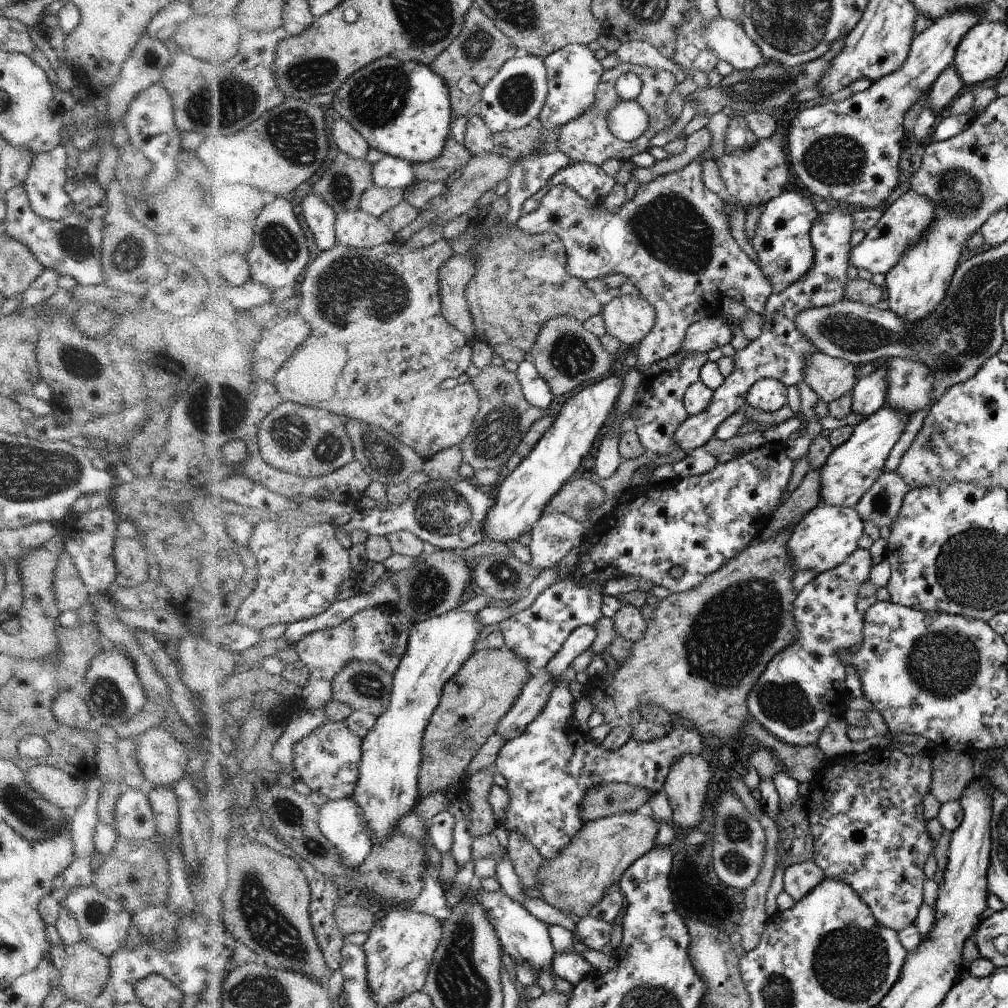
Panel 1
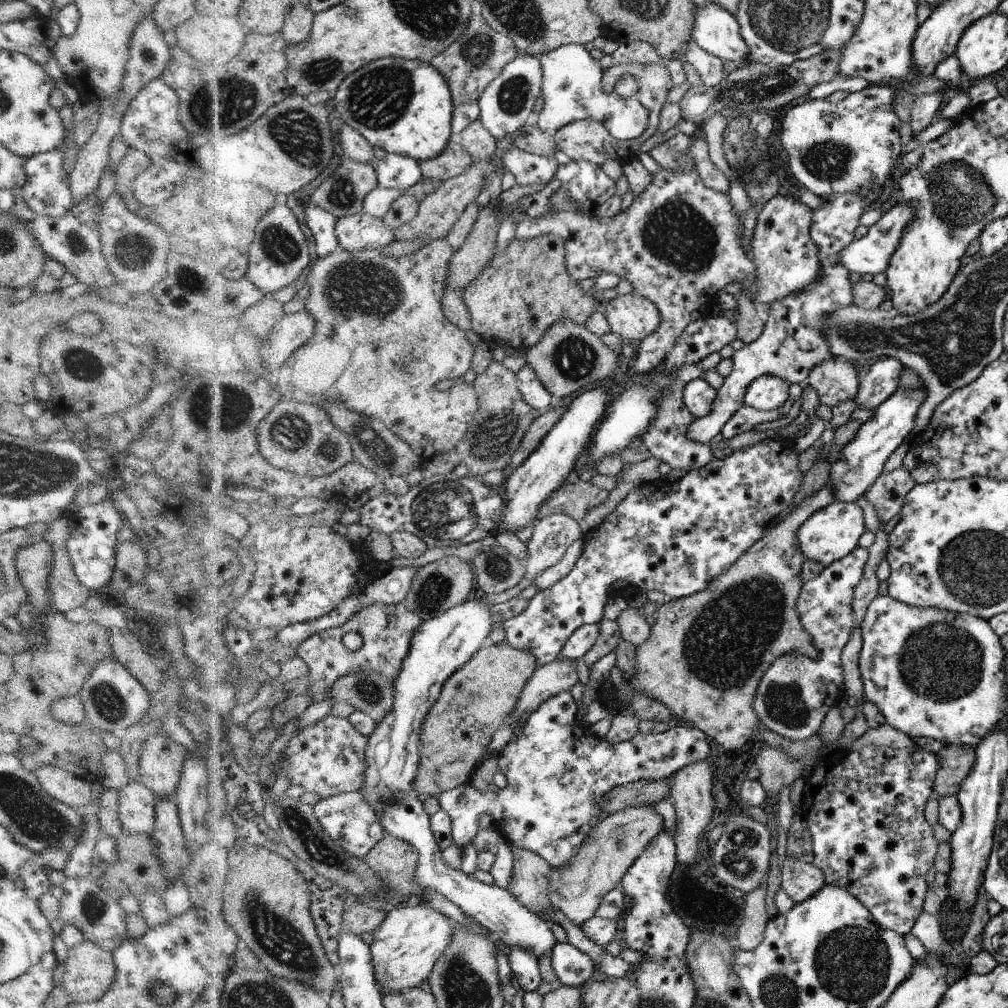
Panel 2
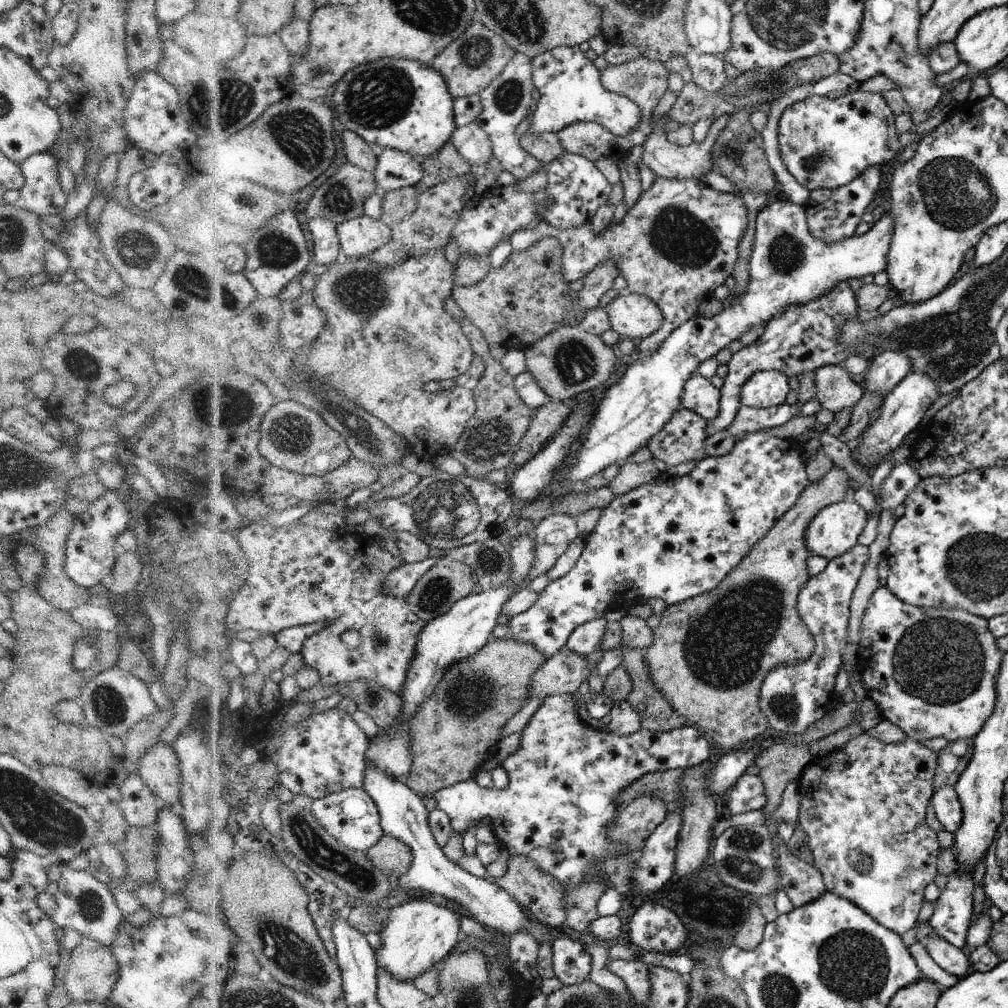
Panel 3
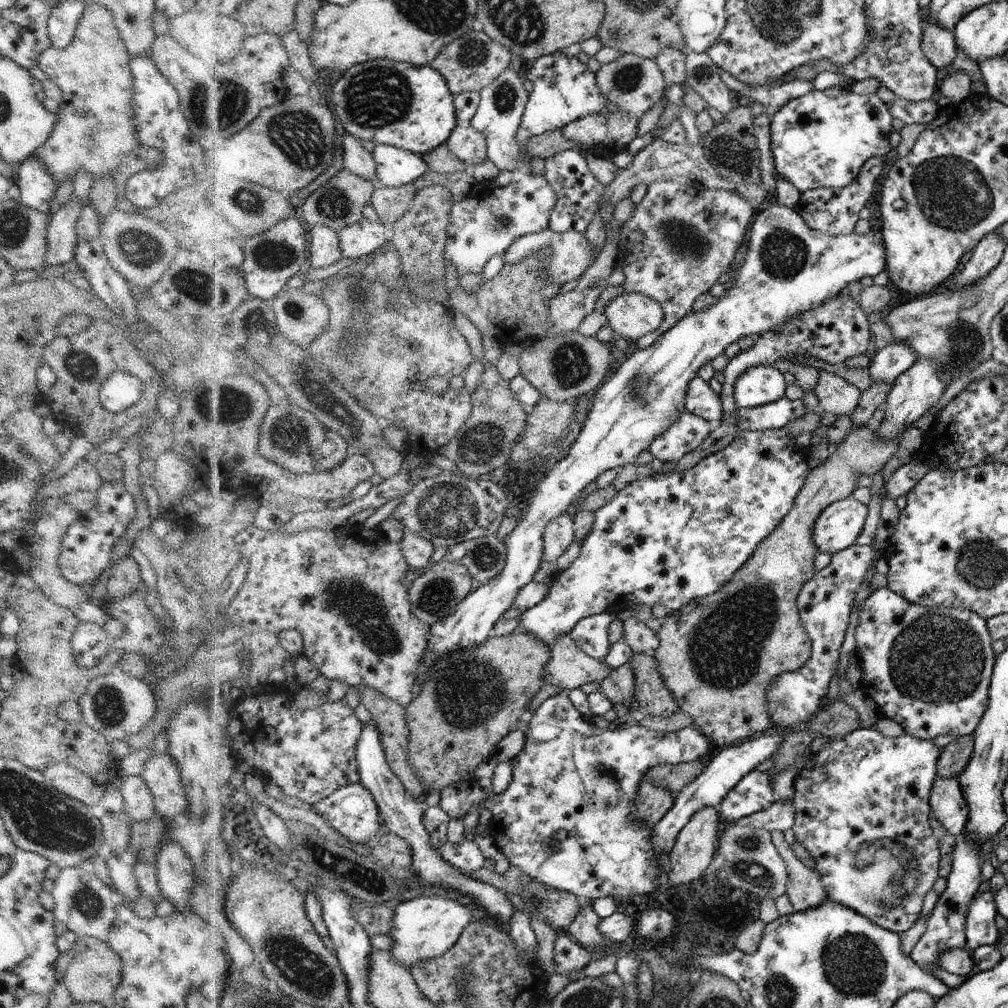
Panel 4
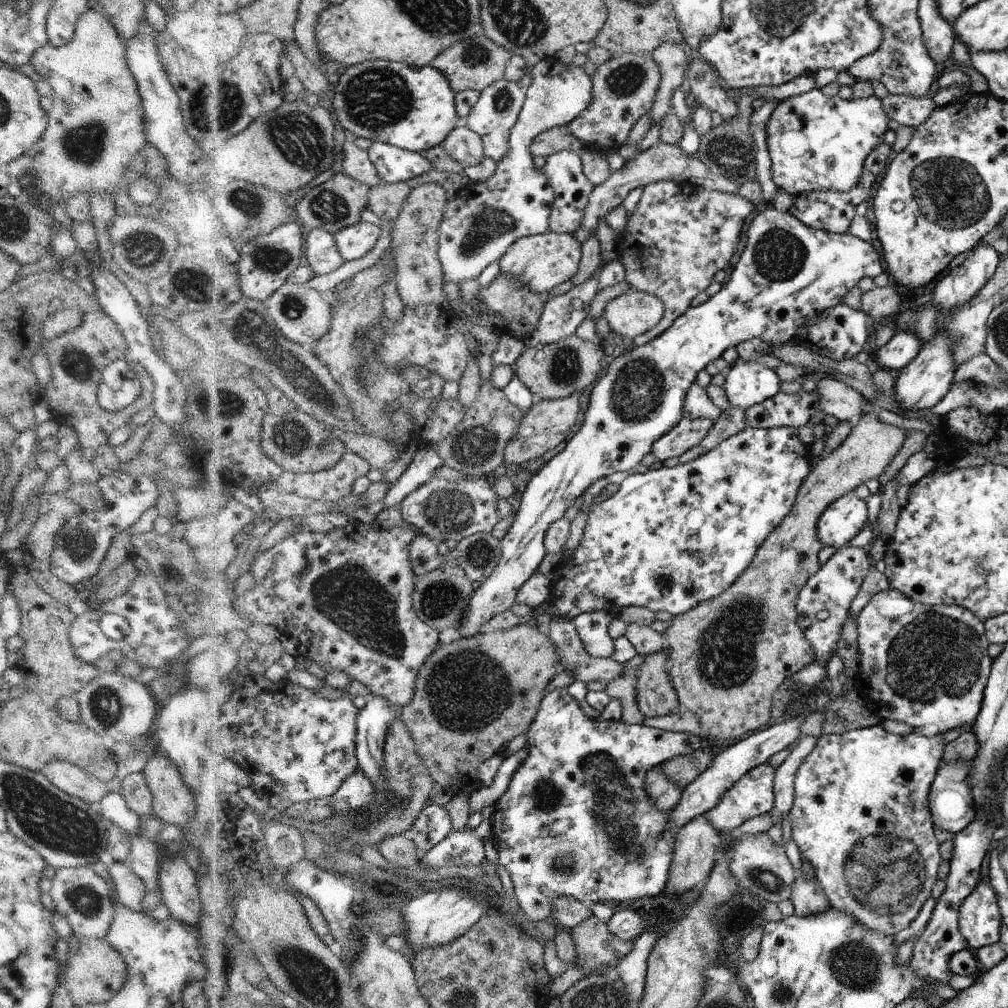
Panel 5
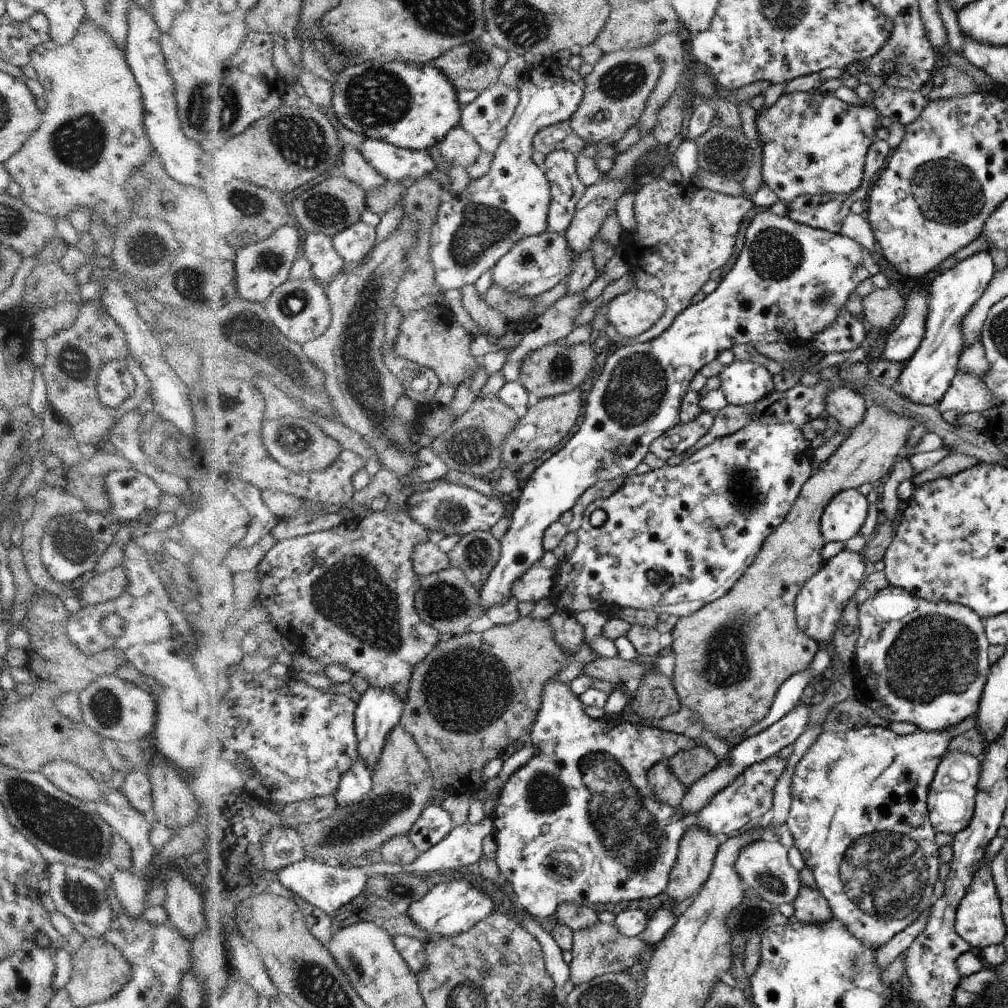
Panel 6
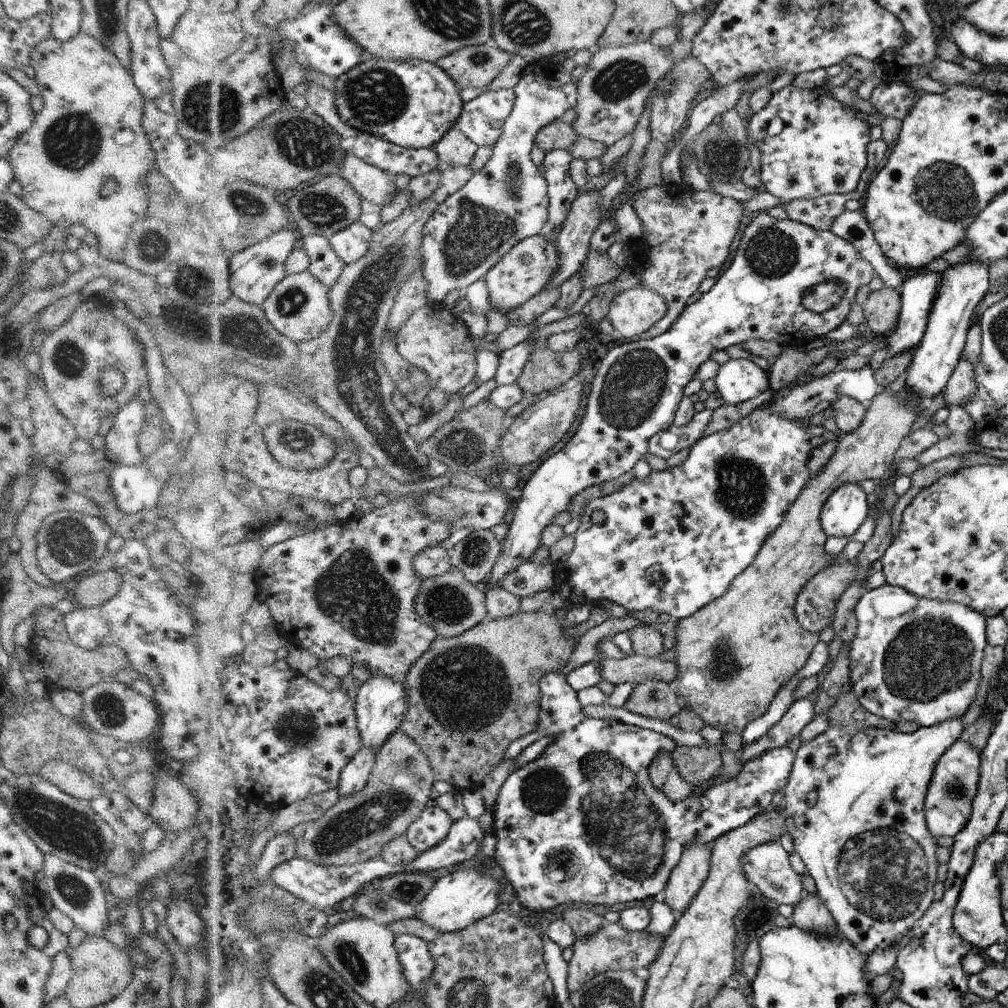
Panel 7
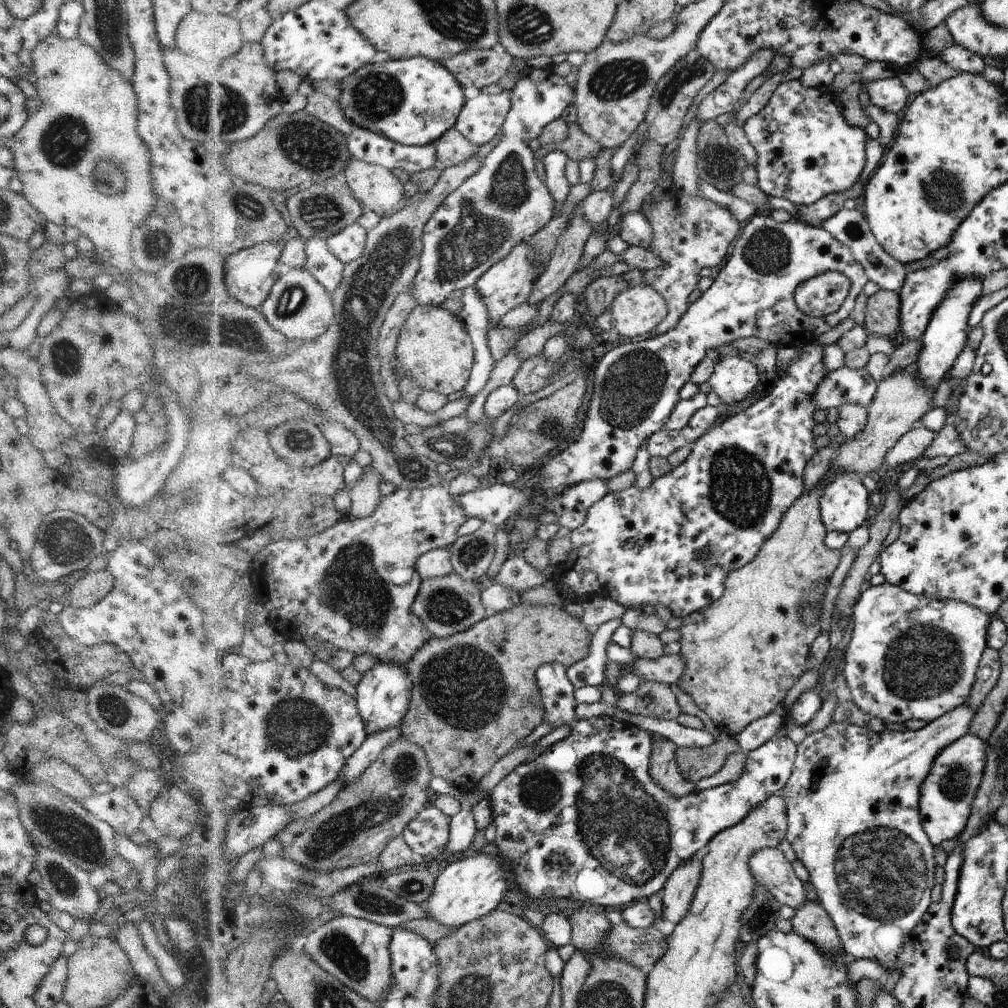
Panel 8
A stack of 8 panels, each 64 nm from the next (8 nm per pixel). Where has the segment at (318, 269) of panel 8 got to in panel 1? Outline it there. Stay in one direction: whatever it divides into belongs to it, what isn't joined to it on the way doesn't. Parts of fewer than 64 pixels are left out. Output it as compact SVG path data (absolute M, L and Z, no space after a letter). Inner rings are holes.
M315 191L304 195L302 213L315 236L320 251L332 250L339 243L337 234L338 213Z

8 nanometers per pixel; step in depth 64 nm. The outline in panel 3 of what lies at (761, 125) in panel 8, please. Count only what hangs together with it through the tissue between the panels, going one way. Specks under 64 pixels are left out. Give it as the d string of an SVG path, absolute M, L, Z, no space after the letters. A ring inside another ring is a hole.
M861 89L847 92L844 96L834 100L830 100L830 98L823 96L808 95L804 100L787 106L783 110L782 116L778 122L778 142L780 144L782 162L784 162L786 170L788 170L788 172L790 172L790 174L796 178L796 182L798 182L800 186L807 188L809 191L836 190L836 188L842 188L842 186L850 184L852 180L860 178L860 176L862 176L866 170L870 168L870 166L878 166L878 168L883 168L883 166L880 166L880 164L884 164L884 162L892 160L892 158L898 154L898 150L900 150L900 148L896 148L896 146L900 146L900 144L898 144L898 137L899 135L896 133L896 126L894 126L894 116L892 116L892 112L886 108L886 102L884 102L884 98L882 98L882 92L873 93L863 91Z

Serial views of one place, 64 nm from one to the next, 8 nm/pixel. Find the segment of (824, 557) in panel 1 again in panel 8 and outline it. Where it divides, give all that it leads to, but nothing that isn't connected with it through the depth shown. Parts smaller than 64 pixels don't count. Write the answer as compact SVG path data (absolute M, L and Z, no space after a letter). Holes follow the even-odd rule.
M838 472L834 474L826 486L826 490L821 498L821 521L825 523L828 532L853 533L858 527L866 524L868 518L868 490L862 484L860 476L854 472Z

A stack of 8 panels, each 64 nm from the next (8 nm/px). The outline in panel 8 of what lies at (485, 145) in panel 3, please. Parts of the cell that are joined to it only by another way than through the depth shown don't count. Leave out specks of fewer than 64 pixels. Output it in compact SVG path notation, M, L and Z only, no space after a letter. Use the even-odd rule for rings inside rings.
M457 126L449 130L436 145L440 157L439 162L444 168L452 168L466 162L470 157L474 158L474 154L479 149L479 146L458 132Z

